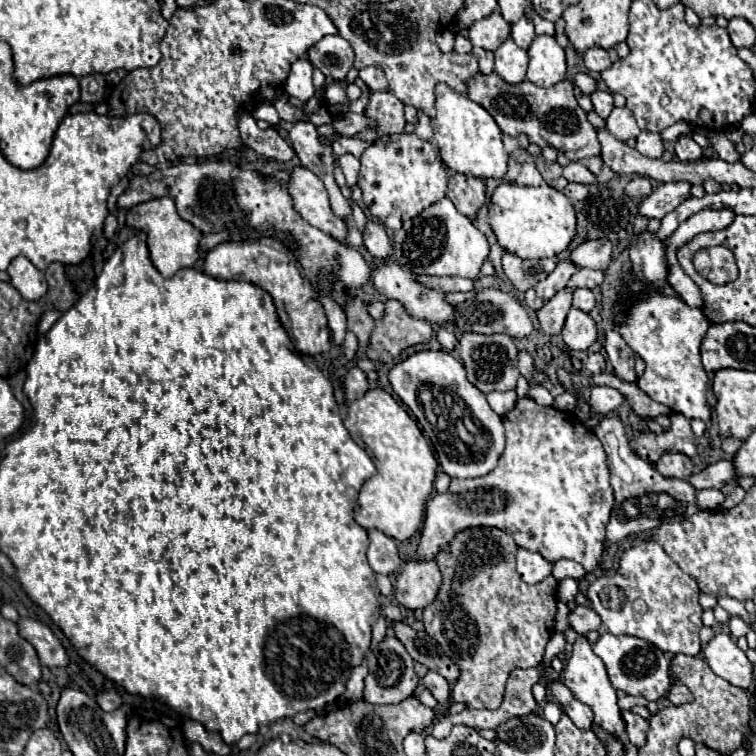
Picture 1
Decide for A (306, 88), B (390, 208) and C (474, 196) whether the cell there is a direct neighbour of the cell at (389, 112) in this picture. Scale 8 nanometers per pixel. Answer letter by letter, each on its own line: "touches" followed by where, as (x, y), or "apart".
A: apart
B: touches (385, 135)
C: apart

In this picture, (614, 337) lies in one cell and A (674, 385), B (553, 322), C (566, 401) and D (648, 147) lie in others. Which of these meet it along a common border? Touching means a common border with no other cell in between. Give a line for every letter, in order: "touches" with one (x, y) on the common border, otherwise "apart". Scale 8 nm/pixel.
A: touches (624, 340)
B: apart
C: apart
D: apart

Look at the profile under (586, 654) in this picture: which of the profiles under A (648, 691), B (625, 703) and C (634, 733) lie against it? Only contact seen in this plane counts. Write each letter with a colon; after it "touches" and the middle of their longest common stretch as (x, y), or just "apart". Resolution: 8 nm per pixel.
A: touches (605, 668)
B: touches (617, 702)
C: touches (623, 722)

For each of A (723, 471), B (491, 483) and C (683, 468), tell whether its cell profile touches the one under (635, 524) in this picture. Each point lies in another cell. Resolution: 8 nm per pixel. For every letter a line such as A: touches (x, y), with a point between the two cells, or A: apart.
A: touches (691, 485)
B: touches (609, 482)
C: touches (668, 476)

